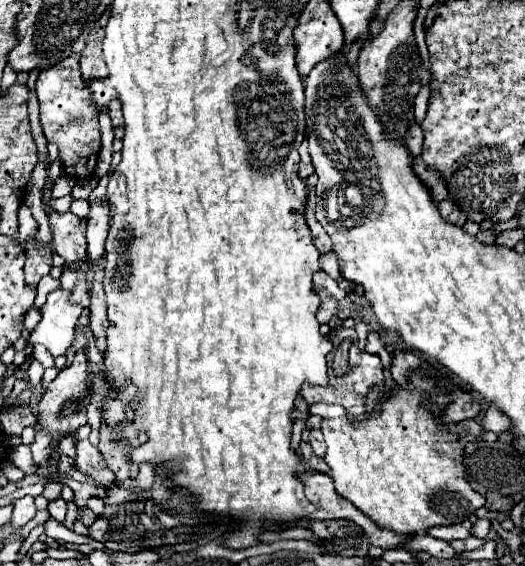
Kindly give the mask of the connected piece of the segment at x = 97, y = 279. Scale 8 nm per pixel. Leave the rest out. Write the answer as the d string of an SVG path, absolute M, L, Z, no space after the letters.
M105 256L99 260L99 264L95 266L95 276L93 276L93 290L91 290L91 330L95 336L95 344L99 348L99 352L105 356L107 352L107 328L111 326L111 322L107 320L105 314L105 290L103 290L103 268L105 268Z

